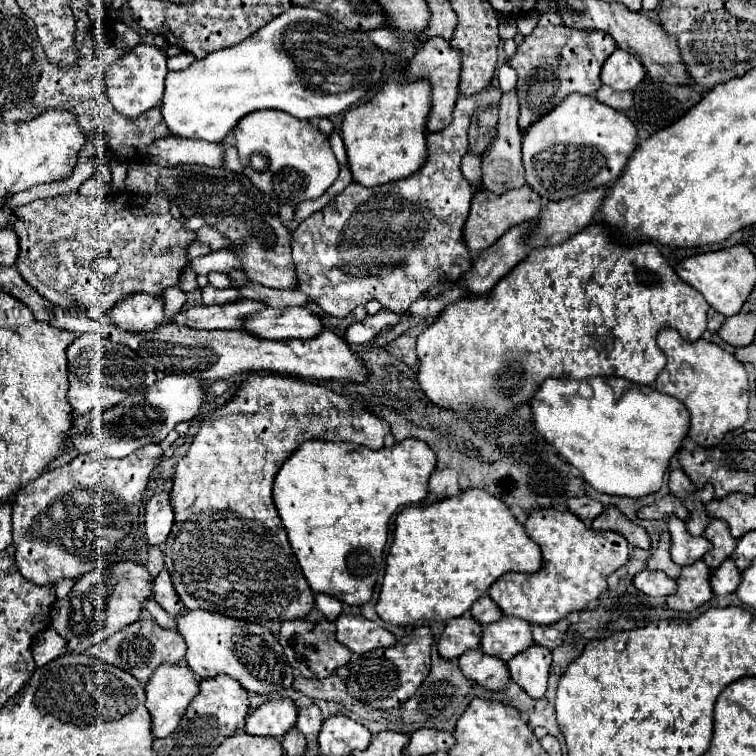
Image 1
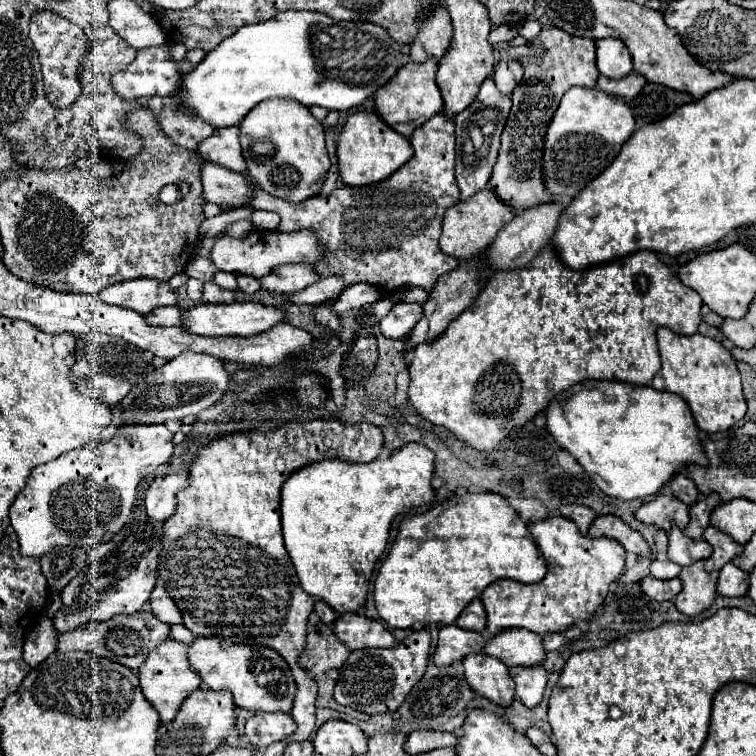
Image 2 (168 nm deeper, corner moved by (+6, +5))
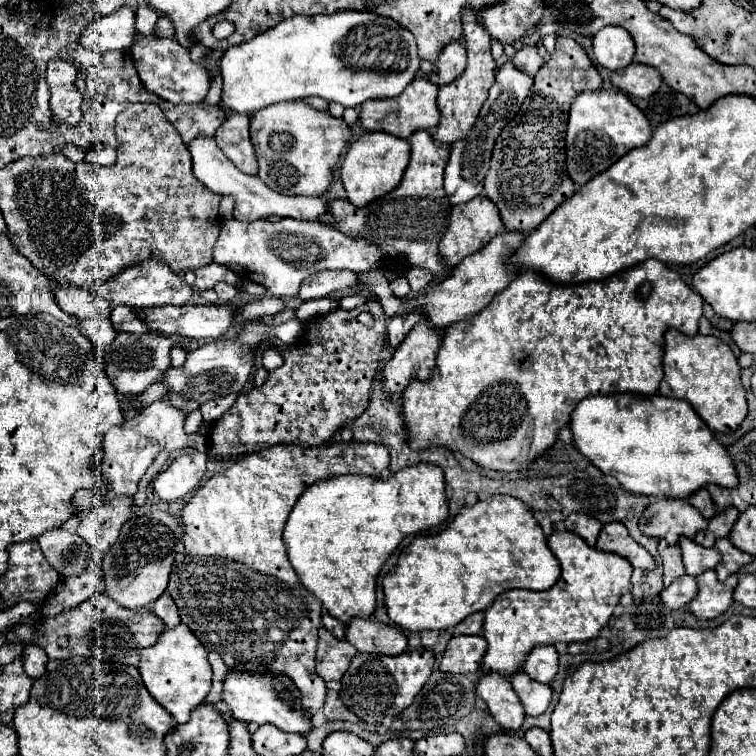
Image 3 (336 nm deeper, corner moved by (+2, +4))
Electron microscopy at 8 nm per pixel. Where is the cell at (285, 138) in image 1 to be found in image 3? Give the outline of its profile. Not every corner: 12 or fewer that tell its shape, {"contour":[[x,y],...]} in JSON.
{"contour":[[305,101],[251,117],[257,175],[325,195],[351,131]]}

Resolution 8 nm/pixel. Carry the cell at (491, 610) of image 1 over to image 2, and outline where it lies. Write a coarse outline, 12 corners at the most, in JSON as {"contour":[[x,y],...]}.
{"contour":[[475,598],[455,620],[465,630],[483,632],[487,616]]}

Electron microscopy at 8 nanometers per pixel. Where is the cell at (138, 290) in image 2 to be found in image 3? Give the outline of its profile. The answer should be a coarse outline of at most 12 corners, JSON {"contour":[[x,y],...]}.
{"contour":[[141,263],[91,293],[117,305],[185,305],[193,289],[163,263]]}

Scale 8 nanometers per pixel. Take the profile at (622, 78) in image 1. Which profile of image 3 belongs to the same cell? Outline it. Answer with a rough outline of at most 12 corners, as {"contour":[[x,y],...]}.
{"contour":[[623,27],[593,37],[593,53],[609,71],[629,67],[635,43]]}

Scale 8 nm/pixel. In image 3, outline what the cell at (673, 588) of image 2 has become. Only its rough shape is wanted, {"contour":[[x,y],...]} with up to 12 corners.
{"contour":[[685,575],[661,589],[669,609],[687,605],[697,595],[695,577]]}

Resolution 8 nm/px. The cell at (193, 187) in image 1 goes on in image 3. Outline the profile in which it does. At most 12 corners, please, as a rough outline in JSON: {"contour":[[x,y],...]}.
{"contour":[[319,271],[301,283],[303,301],[357,283],[357,273]]}

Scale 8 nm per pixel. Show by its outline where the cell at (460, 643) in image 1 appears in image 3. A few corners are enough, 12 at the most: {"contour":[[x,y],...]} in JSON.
{"contour":[[481,635],[451,637],[439,669],[475,673],[487,643]]}

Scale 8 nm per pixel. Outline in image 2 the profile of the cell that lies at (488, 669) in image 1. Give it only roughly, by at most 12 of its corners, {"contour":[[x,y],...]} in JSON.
{"contour":[[471,654],[463,660],[471,690],[509,708],[515,684],[497,658]]}

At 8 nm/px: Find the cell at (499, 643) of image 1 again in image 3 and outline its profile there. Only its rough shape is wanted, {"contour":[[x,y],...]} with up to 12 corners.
{"contour":[[537,645],[521,667],[531,679],[551,683],[557,673],[555,645]]}

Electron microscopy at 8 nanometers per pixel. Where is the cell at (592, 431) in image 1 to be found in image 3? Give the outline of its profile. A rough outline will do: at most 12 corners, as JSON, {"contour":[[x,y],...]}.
{"contour":[[593,395],[573,443],[629,493],[735,487],[725,447],[663,395]]}

